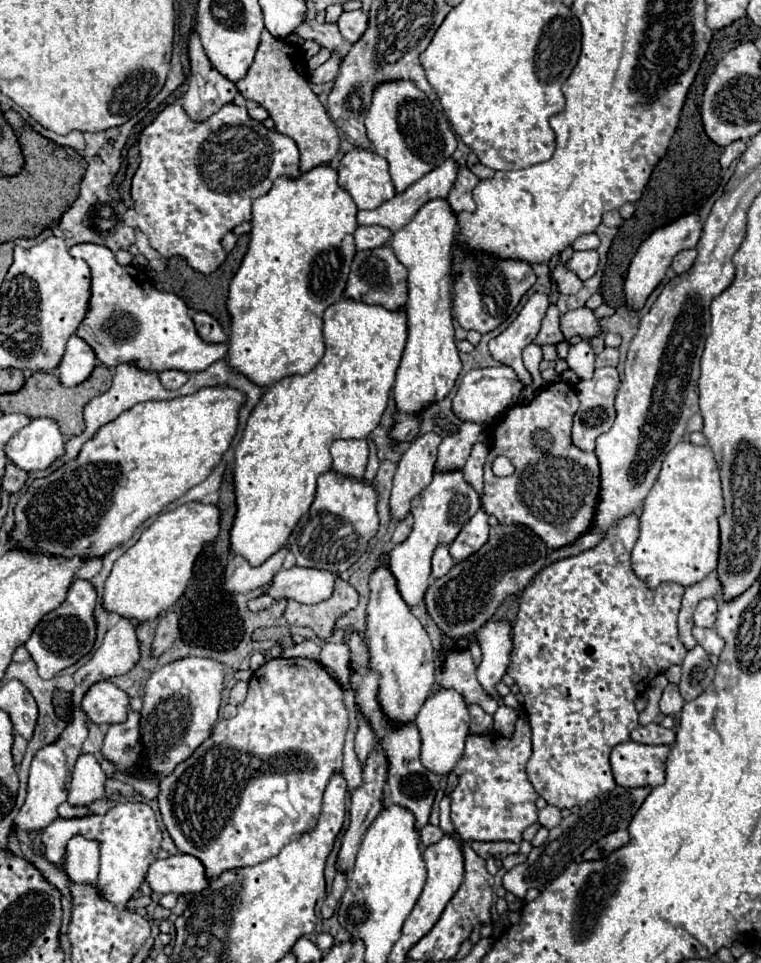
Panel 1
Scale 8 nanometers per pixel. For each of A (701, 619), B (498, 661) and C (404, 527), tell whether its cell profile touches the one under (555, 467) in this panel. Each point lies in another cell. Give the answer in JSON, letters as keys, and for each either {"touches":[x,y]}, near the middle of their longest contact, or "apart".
{"A":"apart","B":"apart","C":"apart"}

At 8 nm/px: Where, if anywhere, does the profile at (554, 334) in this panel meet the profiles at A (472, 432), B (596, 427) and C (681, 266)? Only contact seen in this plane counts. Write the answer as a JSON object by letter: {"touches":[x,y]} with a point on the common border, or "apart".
{"A":"apart","B":"apart","C":"apart"}

